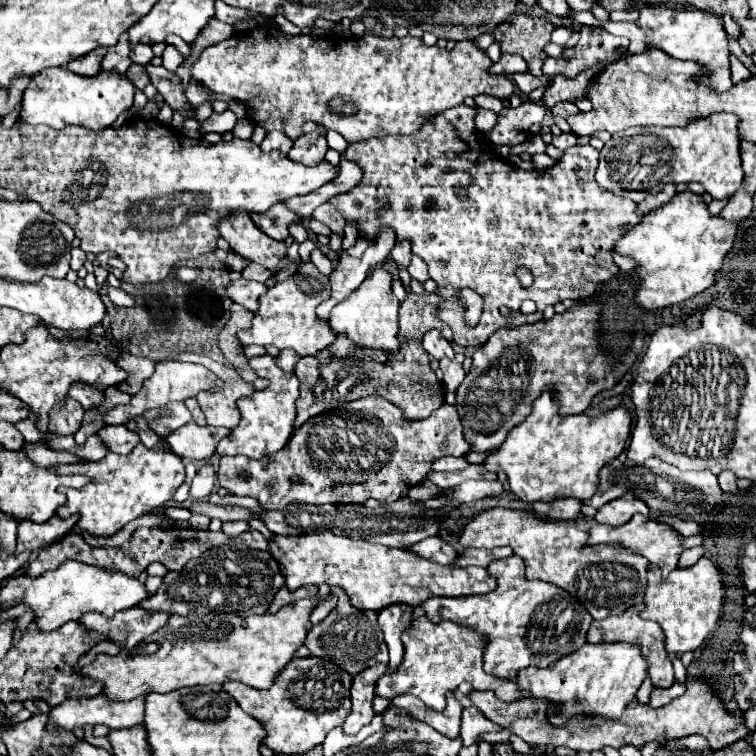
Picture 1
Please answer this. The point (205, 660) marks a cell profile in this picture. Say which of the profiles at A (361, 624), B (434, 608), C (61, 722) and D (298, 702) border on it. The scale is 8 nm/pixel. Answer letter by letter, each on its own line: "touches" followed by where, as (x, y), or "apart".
A: touches (306, 635)
B: apart
C: touches (121, 701)
D: touches (257, 688)

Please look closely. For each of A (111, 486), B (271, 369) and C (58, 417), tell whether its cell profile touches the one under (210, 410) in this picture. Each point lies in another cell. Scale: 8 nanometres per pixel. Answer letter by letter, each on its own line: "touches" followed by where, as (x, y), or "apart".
A: apart
B: touches (238, 409)
C: apart

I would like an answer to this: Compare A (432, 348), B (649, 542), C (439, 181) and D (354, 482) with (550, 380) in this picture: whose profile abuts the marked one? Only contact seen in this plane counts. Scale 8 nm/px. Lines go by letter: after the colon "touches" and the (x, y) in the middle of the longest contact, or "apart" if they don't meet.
A: apart
B: apart
C: touches (509, 327)
D: touches (462, 427)

